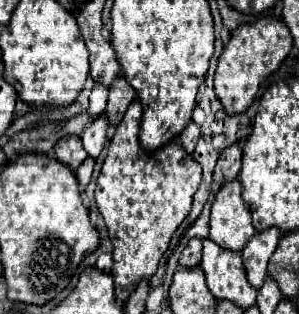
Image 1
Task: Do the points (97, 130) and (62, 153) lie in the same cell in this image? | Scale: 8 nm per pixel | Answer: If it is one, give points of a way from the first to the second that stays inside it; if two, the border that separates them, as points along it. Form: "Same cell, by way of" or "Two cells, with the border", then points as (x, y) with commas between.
Two cells, with the border (80, 135), (83, 146), (85, 147), (88, 156)

